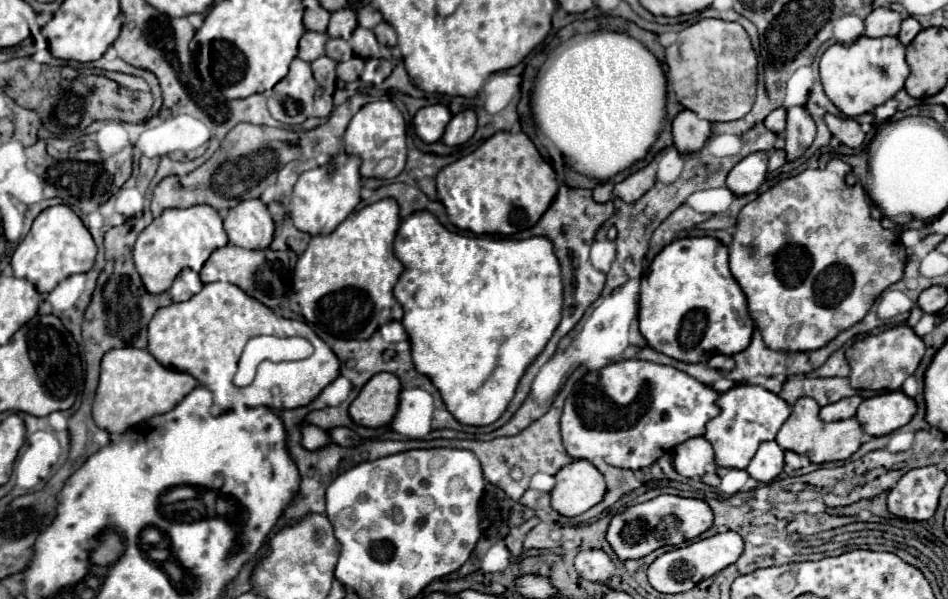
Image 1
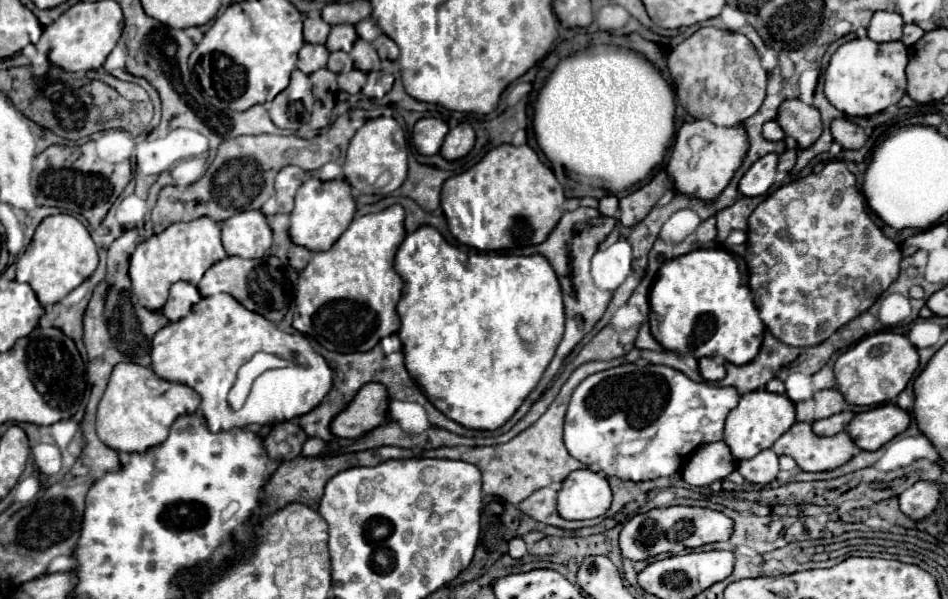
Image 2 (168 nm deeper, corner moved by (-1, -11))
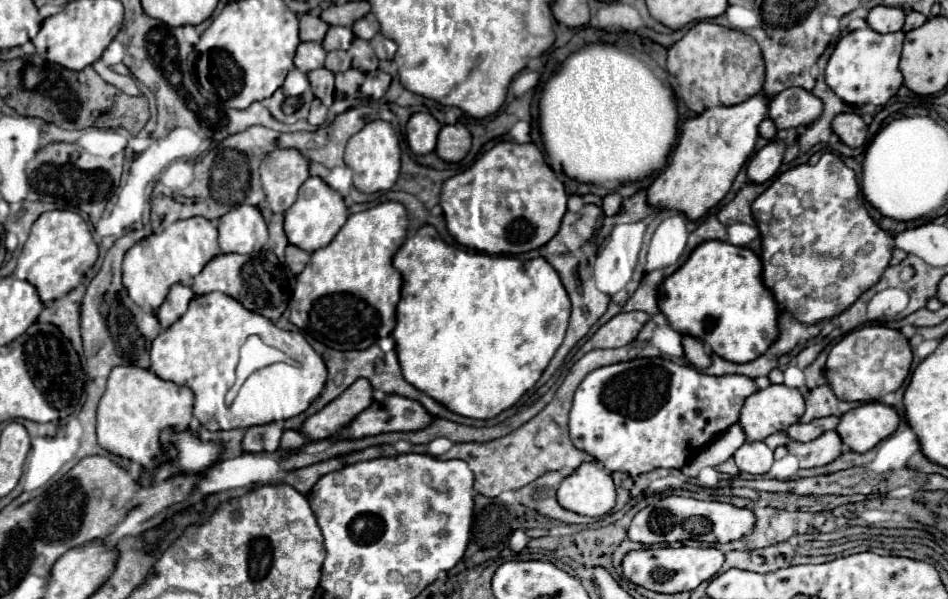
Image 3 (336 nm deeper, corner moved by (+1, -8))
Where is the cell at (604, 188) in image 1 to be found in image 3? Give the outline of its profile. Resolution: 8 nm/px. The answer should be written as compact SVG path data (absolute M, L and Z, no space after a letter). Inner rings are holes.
M609 193L607 197L603 197L603 211L607 215L615 215L615 213L619 213L621 203L623 203L623 197L619 193Z

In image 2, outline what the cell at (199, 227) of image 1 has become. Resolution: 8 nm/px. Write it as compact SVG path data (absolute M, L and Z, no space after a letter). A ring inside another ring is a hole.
M197 218L191 222L177 222L165 228L161 234L151 236L149 240L141 242L131 256L129 276L133 282L133 294L139 302L149 310L161 310L167 302L169 286L185 280L191 284L199 284L205 270L211 268L215 262L227 256L221 244L221 230L215 220Z

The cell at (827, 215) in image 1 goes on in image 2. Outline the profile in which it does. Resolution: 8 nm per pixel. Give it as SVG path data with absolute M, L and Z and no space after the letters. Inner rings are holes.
M829 162L819 174L809 174L801 180L789 182L781 188L777 188L773 194L769 194L749 216L749 228L747 228L747 252L745 252L745 260L747 260L747 268L749 268L749 288L755 294L755 306L759 310L759 316L763 320L763 324L767 326L767 330L781 340L787 346L799 346L799 348L809 348L809 346L817 346L821 342L825 342L835 330L839 330L841 326L845 326L847 322L851 322L853 318L857 318L859 314L863 314L867 308L873 306L873 302L899 278L901 272L901 248L887 238L869 218L867 210L865 210L865 198L861 194L861 190L857 188L855 176L847 170L845 162Z

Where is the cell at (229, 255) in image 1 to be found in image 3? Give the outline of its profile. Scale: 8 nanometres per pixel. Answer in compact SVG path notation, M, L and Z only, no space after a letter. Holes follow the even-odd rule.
M217 255L211 259L205 269L195 277L193 283L193 293L195 295L205 295L211 291L221 291L233 299L237 299L245 309L259 313L271 321L277 321L283 311L287 309L287 297L281 291L281 287L273 281L273 277L263 269L261 259L255 255Z

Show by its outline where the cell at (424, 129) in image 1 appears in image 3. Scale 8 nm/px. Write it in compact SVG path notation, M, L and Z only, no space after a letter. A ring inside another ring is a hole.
M413 113L407 121L407 143L415 155L427 155L435 149L441 125L431 113Z

